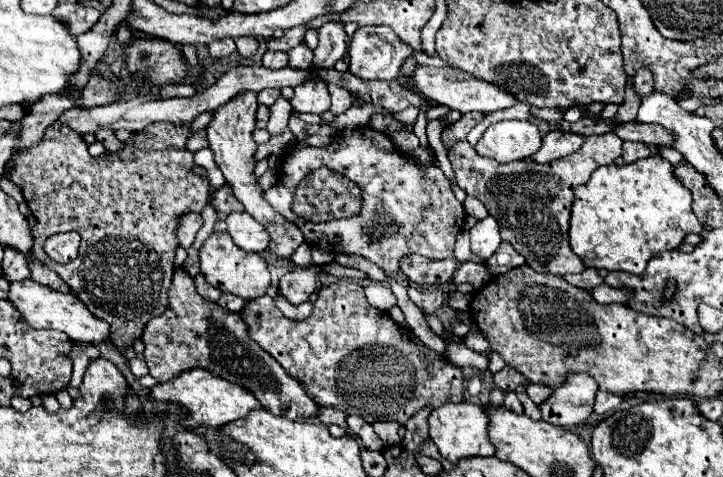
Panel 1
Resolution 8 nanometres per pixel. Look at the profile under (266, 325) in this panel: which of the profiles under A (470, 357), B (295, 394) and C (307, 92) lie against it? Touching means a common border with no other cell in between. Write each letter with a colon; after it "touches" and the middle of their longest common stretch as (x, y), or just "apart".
A: touches (451, 362)
B: touches (277, 360)
C: apart

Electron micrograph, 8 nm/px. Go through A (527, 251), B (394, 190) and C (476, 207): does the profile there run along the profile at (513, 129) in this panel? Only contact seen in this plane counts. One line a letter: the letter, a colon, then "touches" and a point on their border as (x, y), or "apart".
A: touches (495, 159)
B: apart
C: apart

